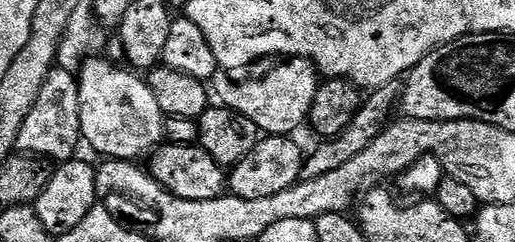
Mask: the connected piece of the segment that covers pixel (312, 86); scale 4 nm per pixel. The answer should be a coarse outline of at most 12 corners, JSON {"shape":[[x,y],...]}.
{"shape":[[292,57],[256,81],[216,72],[222,108],[286,137],[308,124],[321,74]]}

